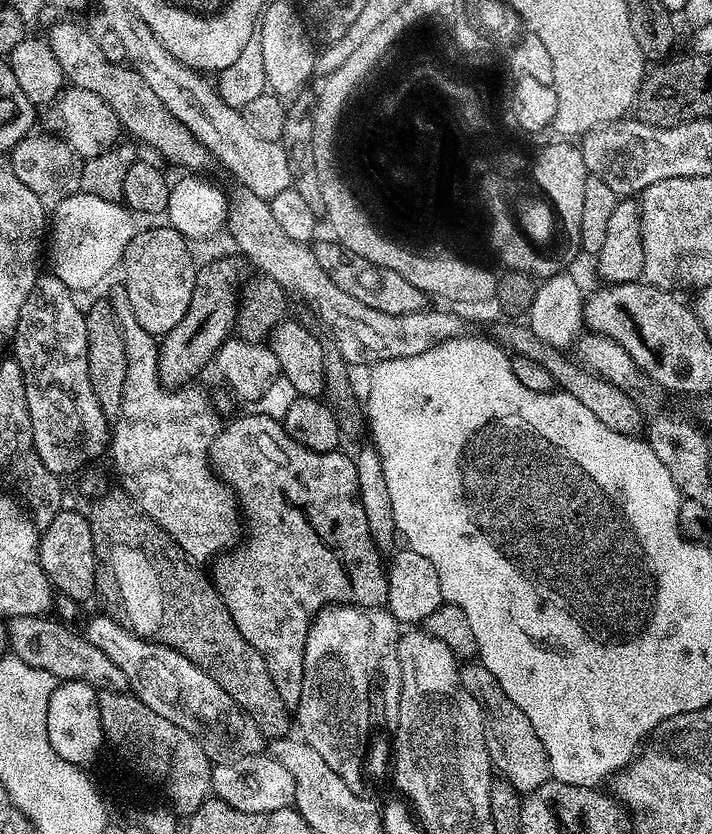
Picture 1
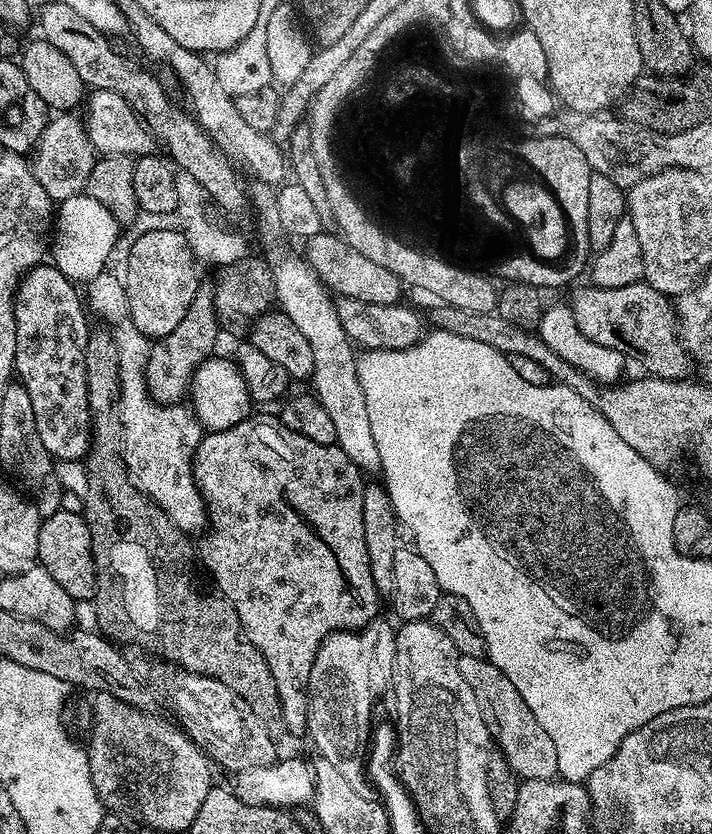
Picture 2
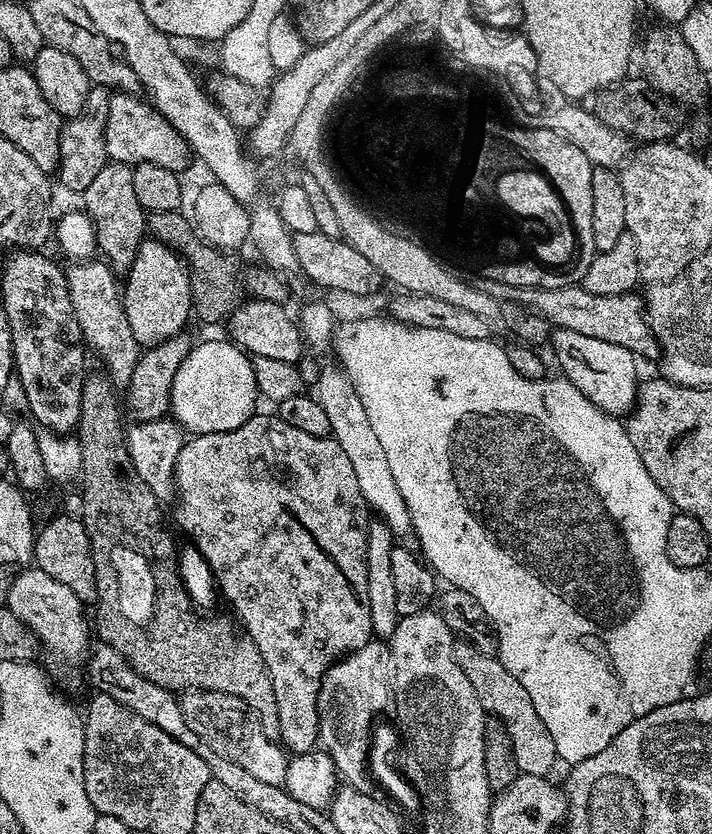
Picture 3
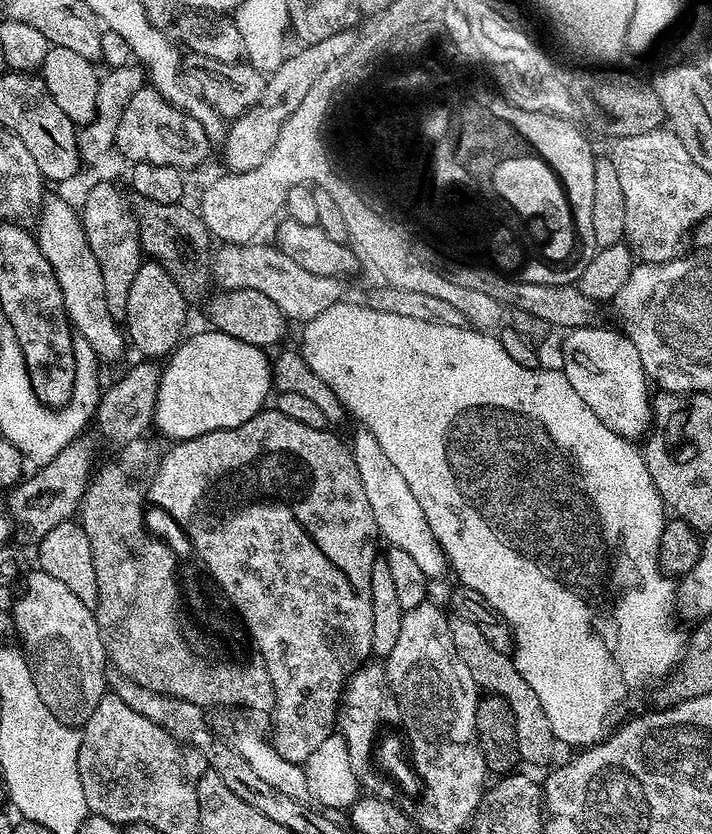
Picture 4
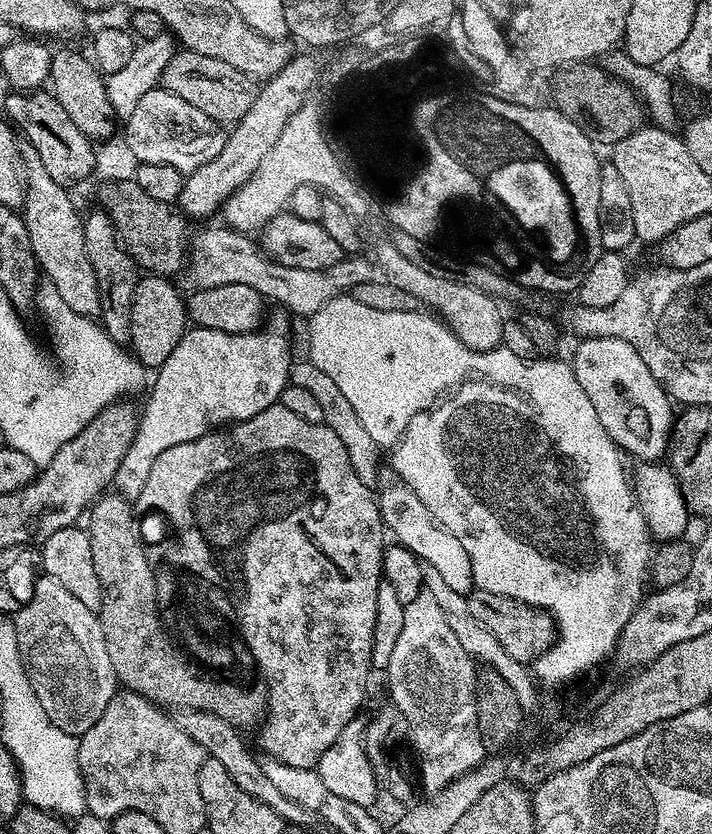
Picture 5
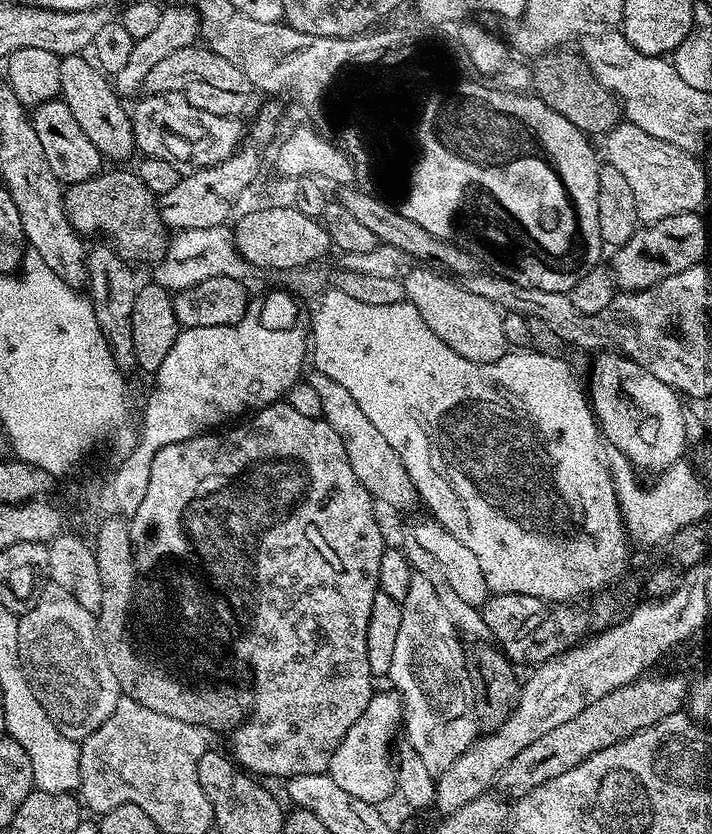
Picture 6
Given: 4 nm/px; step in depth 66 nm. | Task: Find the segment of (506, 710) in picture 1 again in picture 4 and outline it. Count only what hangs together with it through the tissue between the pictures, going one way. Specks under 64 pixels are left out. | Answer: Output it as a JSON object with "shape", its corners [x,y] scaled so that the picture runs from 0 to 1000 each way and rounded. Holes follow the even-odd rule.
{"shape":[[[631,742],[632,765],[638,765],[638,779],[643,779],[643,789],[654,794],[660,802],[660,813],[666,813],[670,826],[692,835],[702,835],[716,847],[722,856],[722,875],[728,875],[728,904],[732,912],[742,916],[777,915],[775,905],[784,898],[784,888],[778,875],[772,875],[772,865],[767,861],[767,851],[761,851],[761,842],[756,842],[756,832],[739,823],[739,813],[728,808],[723,790],[713,782],[701,782],[683,770],[683,760],[664,743]]]}

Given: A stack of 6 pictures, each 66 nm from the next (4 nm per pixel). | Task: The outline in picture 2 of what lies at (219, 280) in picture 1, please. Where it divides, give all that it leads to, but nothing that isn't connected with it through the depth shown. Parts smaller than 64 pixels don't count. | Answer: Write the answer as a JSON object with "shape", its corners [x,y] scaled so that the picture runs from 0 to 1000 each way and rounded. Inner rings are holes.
{"shape":[[[282,343],[278,353],[261,372],[261,381],[250,386],[250,392],[239,396],[226,408],[213,412],[205,434],[205,463],[213,480],[223,484],[251,484],[265,474],[270,450],[275,441],[299,426],[303,402],[310,402],[309,385],[303,381],[303,368],[298,356],[298,345]]]}

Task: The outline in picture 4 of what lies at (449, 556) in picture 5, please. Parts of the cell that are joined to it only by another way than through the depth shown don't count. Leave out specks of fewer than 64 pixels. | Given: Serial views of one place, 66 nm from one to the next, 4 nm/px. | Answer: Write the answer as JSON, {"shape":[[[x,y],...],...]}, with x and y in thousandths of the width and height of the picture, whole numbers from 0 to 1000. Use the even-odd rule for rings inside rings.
{"shape":[[[501,512],[501,518],[492,526],[497,559],[503,564],[503,573],[508,573],[508,588],[514,588],[514,597],[520,601],[520,612],[525,612],[525,626],[528,637],[535,644],[546,649],[549,656],[559,659],[570,659],[576,669],[581,669],[591,682],[593,688],[604,693],[612,693],[625,685],[631,685],[629,668],[624,665],[624,658],[610,645],[604,635],[604,626],[598,626],[598,616],[593,616],[593,607],[587,607],[587,597],[581,597],[581,590],[576,583],[570,583],[570,573],[559,565],[559,559],[548,554],[548,549],[537,540],[531,525],[518,513]]]}

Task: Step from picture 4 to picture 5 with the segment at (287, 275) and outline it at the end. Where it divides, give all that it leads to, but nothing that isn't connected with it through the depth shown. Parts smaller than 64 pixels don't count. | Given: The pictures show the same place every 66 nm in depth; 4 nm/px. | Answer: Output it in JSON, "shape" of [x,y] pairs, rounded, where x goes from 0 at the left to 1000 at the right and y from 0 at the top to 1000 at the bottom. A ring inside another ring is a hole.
{"shape":[[[308,271],[309,273],[287,273],[281,279],[271,282],[267,288],[264,311],[261,313],[261,332],[264,331],[265,347],[299,345],[301,343],[351,343],[351,348],[362,348],[362,353],[372,361],[395,365],[404,374],[416,379],[437,381],[447,372],[458,367],[458,362],[473,359],[479,353],[493,351],[494,347],[508,343],[514,337],[524,335],[525,317],[511,305],[489,305],[483,311],[469,314],[458,324],[419,324],[419,319],[396,319],[389,312],[381,312],[374,303],[362,296],[358,287],[350,285],[341,278],[330,278],[327,273]]]}

